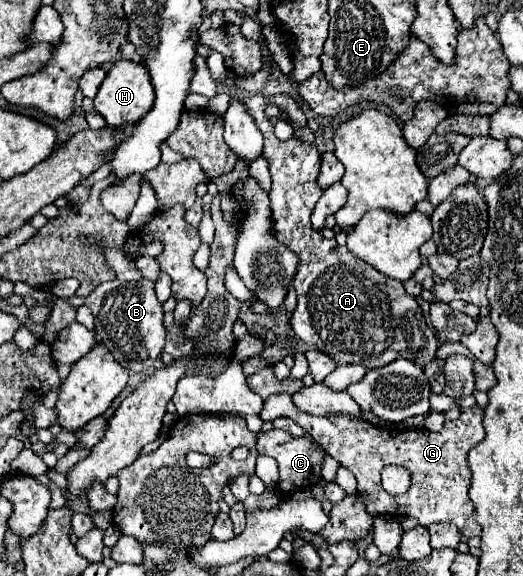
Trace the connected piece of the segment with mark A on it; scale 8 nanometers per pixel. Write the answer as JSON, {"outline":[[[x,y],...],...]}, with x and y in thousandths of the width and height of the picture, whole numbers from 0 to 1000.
{"outline":[[[549,161],[518,168],[480,165],[465,168],[465,179],[507,234],[507,273],[522,311],[514,345],[526,411],[572,446],[572,464],[560,484],[568,505],[568,533],[556,547],[560,578],[587,599],[637,620],[644,634],[698,634],[702,641],[725,641],[763,620],[805,637],[828,630],[839,606],[836,582],[816,568],[801,526],[774,505],[771,491],[725,474],[713,460],[667,439],[663,429],[648,429],[641,415],[621,415],[595,394],[591,373],[602,349],[616,339],[606,319],[614,286],[610,262],[602,252],[583,248],[564,234],[549,245],[533,245],[522,227],[526,217],[507,200],[511,182],[530,182],[553,203],[549,214],[556,220],[587,220],[587,203],[576,182]]]}

